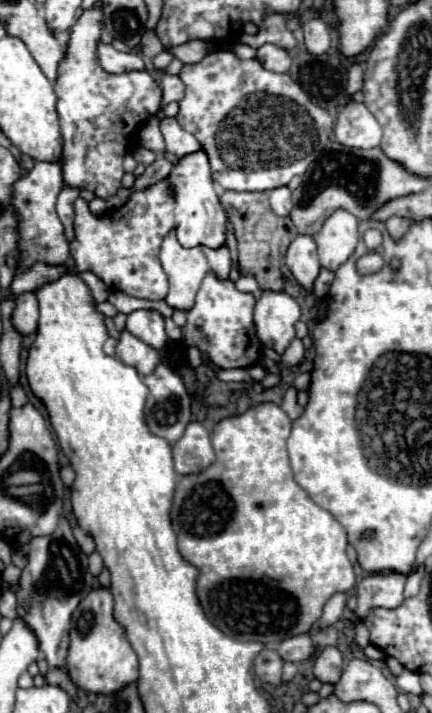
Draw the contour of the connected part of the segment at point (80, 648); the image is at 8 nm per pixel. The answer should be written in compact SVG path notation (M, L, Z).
M107 589L91 591L77 607L71 619L71 645L67 655L67 671L71 681L85 693L109 695L139 677L139 663L133 647L125 639L123 627L113 619L113 595Z

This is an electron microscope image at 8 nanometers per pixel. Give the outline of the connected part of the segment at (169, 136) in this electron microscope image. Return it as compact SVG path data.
M165 117L161 119L161 133L163 133L163 139L165 139L165 149L167 153L173 153L177 157L183 157L187 153L193 153L193 151L199 151L201 145L197 143L195 135L187 133L175 117Z

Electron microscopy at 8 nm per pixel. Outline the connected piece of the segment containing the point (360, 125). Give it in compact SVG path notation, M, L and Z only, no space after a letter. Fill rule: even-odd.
M349 101L337 117L335 139L345 147L373 149L381 141L381 125L363 103Z

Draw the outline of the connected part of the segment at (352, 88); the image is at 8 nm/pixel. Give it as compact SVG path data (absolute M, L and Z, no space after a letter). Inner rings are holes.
M355 63L351 69L349 69L349 83L347 83L347 95L353 97L363 85L363 67L359 63Z

